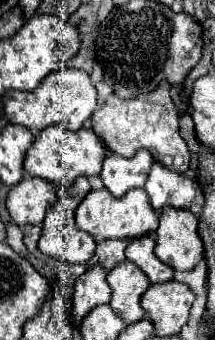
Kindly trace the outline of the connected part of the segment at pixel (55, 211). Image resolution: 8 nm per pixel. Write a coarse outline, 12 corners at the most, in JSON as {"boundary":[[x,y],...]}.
{"boundary":[[79,176],[43,220],[39,250],[71,264],[95,252],[93,236],[75,226],[89,190]]}

